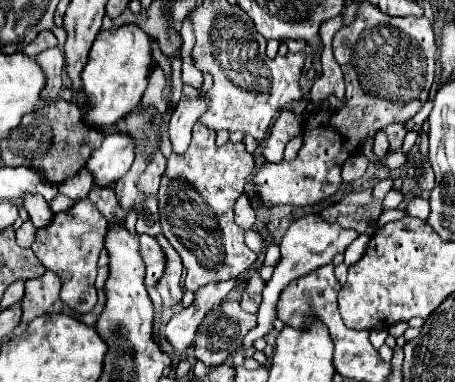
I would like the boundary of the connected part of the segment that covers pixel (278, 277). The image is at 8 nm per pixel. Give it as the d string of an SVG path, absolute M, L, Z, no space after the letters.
M305 215L305 217L297 219L297 221L293 221L291 227L289 227L287 233L285 233L281 245L279 245L279 247L281 247L281 261L277 263L277 267L275 267L273 277L269 279L269 283L265 283L263 301L261 301L261 307L259 307L259 313L257 313L259 323L257 323L255 329L251 329L251 331L245 335L245 339L243 339L241 347L237 349L237 353L243 355L247 349L253 347L253 343L255 343L259 337L265 337L265 335L269 335L269 333L273 331L273 321L277 319L279 295L283 293L283 289L285 289L291 281L295 281L295 279L299 279L299 277L303 277L303 275L309 275L311 271L315 271L315 269L319 269L319 267L323 267L323 265L327 265L327 263L333 263L333 257L335 257L337 253L345 253L347 245L349 245L357 235L359 235L357 231L353 231L353 229L343 229L343 227L339 227L337 223L327 223L327 221L323 221L321 217L317 217L317 215Z

